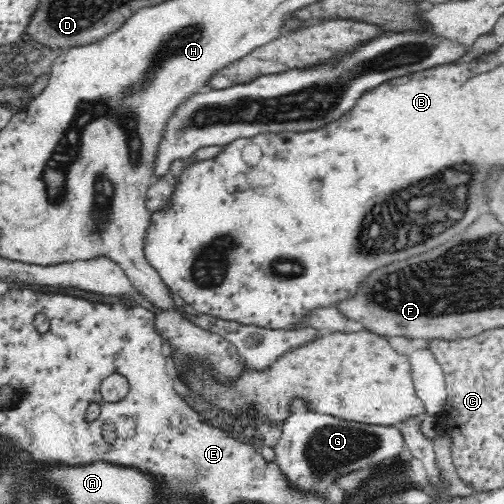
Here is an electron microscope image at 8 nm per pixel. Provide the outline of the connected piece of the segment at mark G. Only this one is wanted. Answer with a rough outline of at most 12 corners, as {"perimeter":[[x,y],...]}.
{"perimeter":[[291,398],[273,447],[288,481],[333,478],[395,458],[400,426],[322,414]]}

